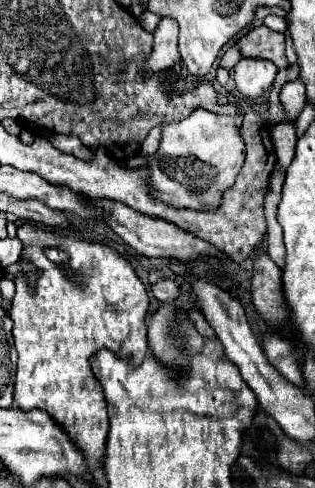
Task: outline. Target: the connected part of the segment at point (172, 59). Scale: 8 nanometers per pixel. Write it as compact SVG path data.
M161 18L157 30L153 32L155 44L153 44L153 54L147 60L147 74L171 68L179 62L181 56L177 50L177 34L179 34L179 24L173 18Z

